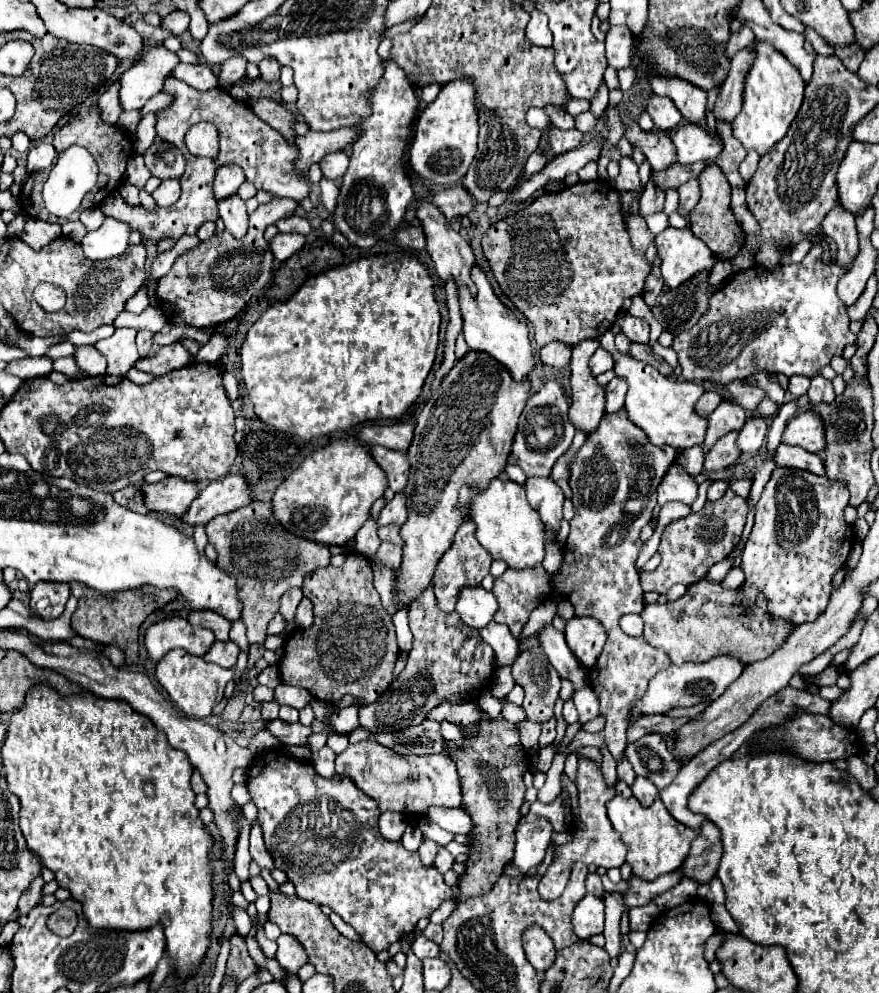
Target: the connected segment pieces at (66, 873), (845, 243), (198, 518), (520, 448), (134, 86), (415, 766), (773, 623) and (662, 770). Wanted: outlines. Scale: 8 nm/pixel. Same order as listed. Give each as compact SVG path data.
M34 684L26 692L24 706L16 710L10 718L8 732L2 744L2 766L4 766L4 776L8 780L10 792L16 794L20 800L20 828L26 836L28 848L36 852L42 858L42 864L56 874L58 884L62 888L68 888L72 892L72 898L76 898L84 906L88 924L92 928L124 928L124 930L144 930L162 924L166 934L166 954L176 960L176 968L180 976L188 976L202 960L210 944L208 934L212 922L212 886L210 886L212 878L210 878L208 850L214 844L198 816L198 808L194 806L196 794L190 788L190 776L194 768L188 762L188 756L172 748L164 732L156 730L152 720L132 710L128 702L106 700L88 692L80 692L74 696L60 696L58 690L48 684Z
M840 200L826 214L826 218L822 222L822 232L836 240L836 244L838 244L836 260L840 260L840 264L844 264L844 268L850 268L852 260L856 258L856 252L858 252L858 234L856 234L856 224L854 224L852 212L848 212L840 204Z
M228 474L222 480L210 482L192 502L190 512L184 514L182 520L192 526L208 524L212 518L244 508L252 500L254 496L252 496L250 480L242 474Z
M550 380L542 386L540 392L532 394L526 402L526 408L522 410L516 442L512 446L512 456L516 456L518 466L526 472L526 476L550 476L554 462L570 448L574 438L572 422L568 420L568 398L564 394L564 388L560 382Z
M164 46L148 48L142 58L120 78L122 110L140 110L146 100L162 92L164 82L172 76L178 62L178 54L166 50Z
M368 738L364 742L350 744L348 750L336 758L336 772L348 776L364 794L372 796L378 802L380 812L392 810L406 816L422 816L430 806L462 808L456 762L446 754L402 756Z
M700 580L688 586L686 594L676 602L644 606L640 614L644 620L644 638L654 648L662 648L670 656L672 664L708 662L722 654L734 656L744 664L752 664L772 656L796 626L790 620L772 618L768 614L768 598L764 596L758 596L752 608L740 608L738 602L740 596L736 590L724 588L722 582Z
M646 734L628 744L626 758L634 766L634 772L648 778L658 790L676 778L676 764L672 764L672 754L666 750L664 734Z

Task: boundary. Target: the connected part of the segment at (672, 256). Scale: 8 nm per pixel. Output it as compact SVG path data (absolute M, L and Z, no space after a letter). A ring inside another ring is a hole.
M666 228L660 236L656 236L656 246L662 256L660 272L668 288L678 288L704 270L712 272L716 264L712 250L696 238L690 228Z

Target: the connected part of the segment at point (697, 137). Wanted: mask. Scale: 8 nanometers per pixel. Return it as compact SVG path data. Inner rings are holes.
M684 124L672 134L676 156L680 164L694 164L698 160L712 162L724 148L716 134L710 134L700 124Z

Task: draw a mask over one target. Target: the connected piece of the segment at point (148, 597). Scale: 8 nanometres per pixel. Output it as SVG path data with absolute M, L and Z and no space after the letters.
M70 584L72 596L78 598L78 608L72 614L72 630L88 640L94 640L104 646L118 646L126 652L126 664L138 660L138 628L154 612L178 598L178 592L158 590L158 588L138 588L132 592L114 592L112 596L100 594L84 584Z

